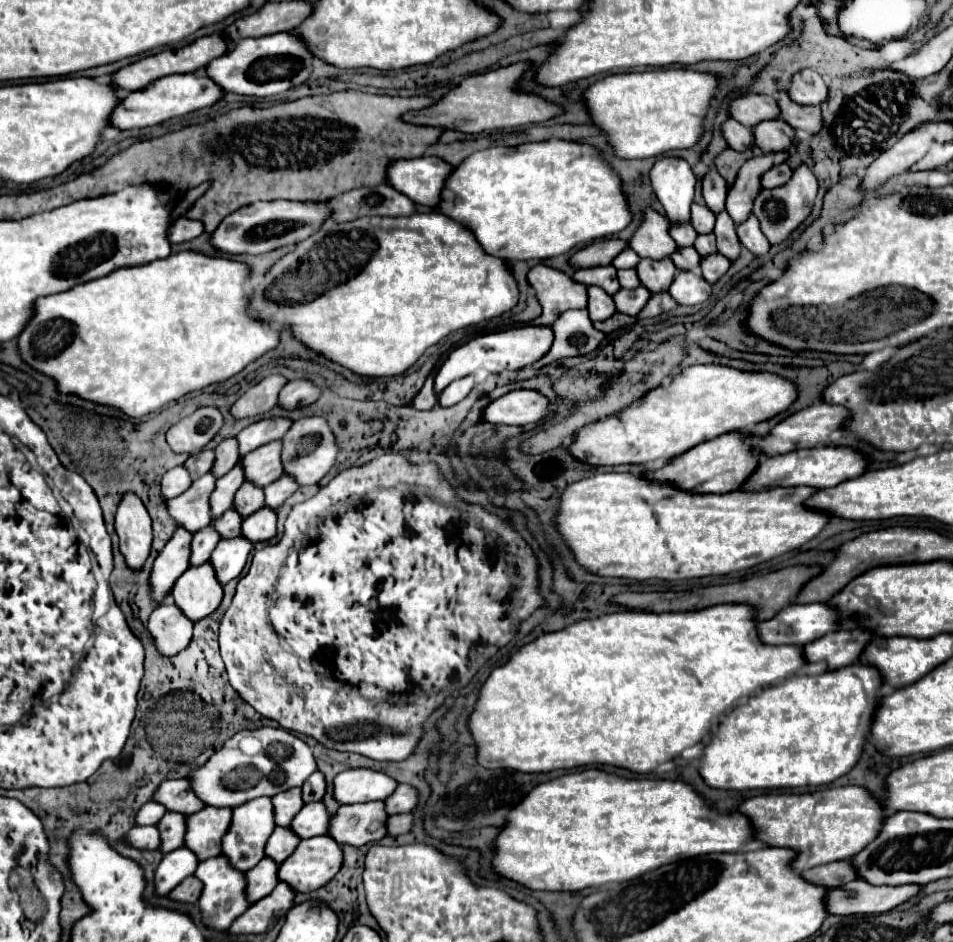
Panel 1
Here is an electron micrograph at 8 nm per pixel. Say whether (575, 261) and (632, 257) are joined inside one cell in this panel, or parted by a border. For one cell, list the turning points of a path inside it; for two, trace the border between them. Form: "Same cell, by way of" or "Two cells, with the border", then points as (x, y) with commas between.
Two cells, with the border (611, 265), (612, 260), (618, 254), (620, 254), (620, 252), (622, 252), (624, 248), (628, 247)

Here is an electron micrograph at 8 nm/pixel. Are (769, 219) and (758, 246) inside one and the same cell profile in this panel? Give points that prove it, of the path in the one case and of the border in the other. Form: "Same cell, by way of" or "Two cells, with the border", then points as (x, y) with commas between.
Two cells, with the border (752, 213), (754, 213), (758, 217), (762, 232), (764, 233), (764, 236), (770, 241), (771, 245)

